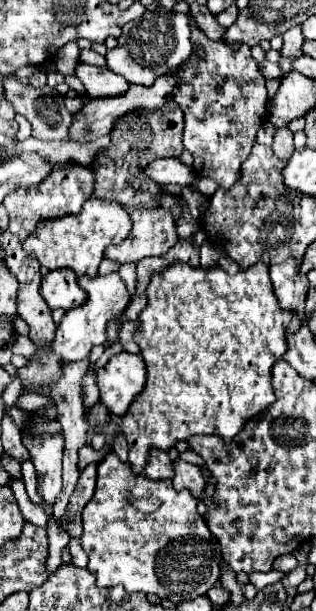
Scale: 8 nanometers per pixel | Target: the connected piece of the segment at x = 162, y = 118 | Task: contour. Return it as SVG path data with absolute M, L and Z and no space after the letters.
M169 101L157 111L145 111L145 113L137 111L129 113L127 117L121 117L111 133L111 147L107 149L107 157L97 157L93 163L95 171L93 195L99 199L115 201L123 205L129 213L133 209L147 209L147 205L163 205L163 209L169 209L177 221L183 213L181 203L175 199L175 195L165 195L161 185L149 181L143 171L155 159L179 157L183 153L181 137L183 137L183 111L173 101Z

